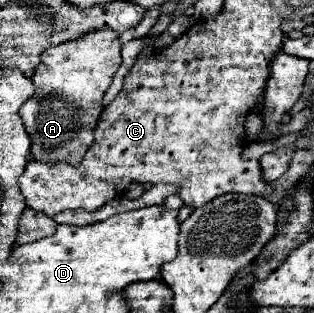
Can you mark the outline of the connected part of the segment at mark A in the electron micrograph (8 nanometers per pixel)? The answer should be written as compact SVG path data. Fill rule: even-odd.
M100 30L48 48L32 74L34 96L20 108L20 118L32 138L32 158L44 164L72 164L86 154L94 140L94 128L104 110L102 98L122 64L118 34Z

